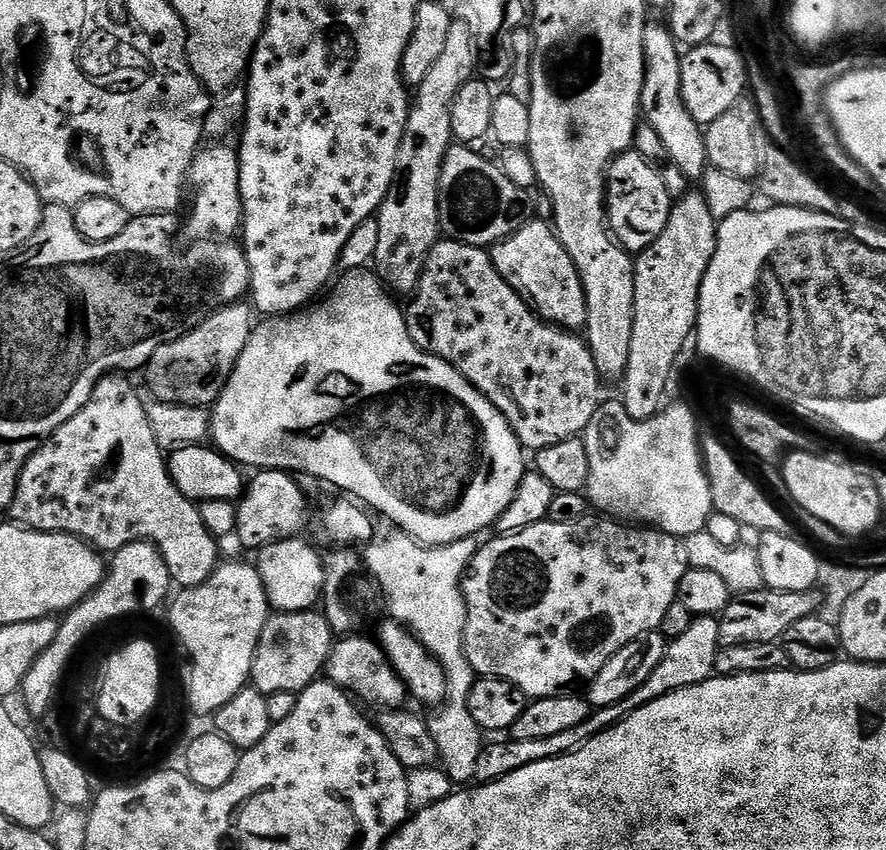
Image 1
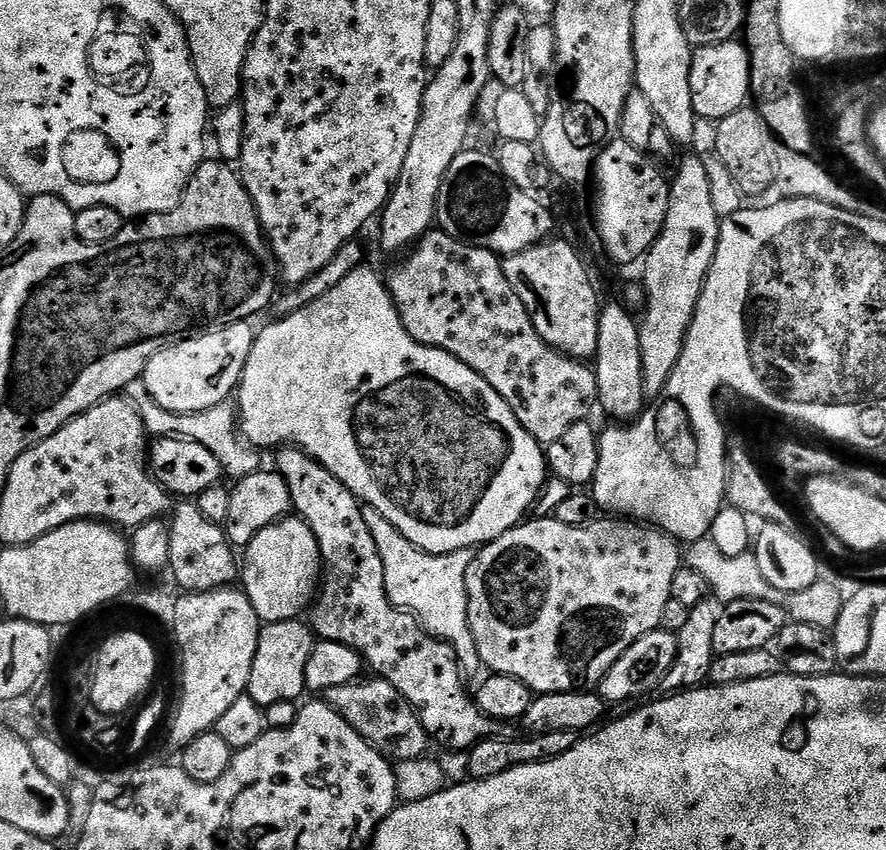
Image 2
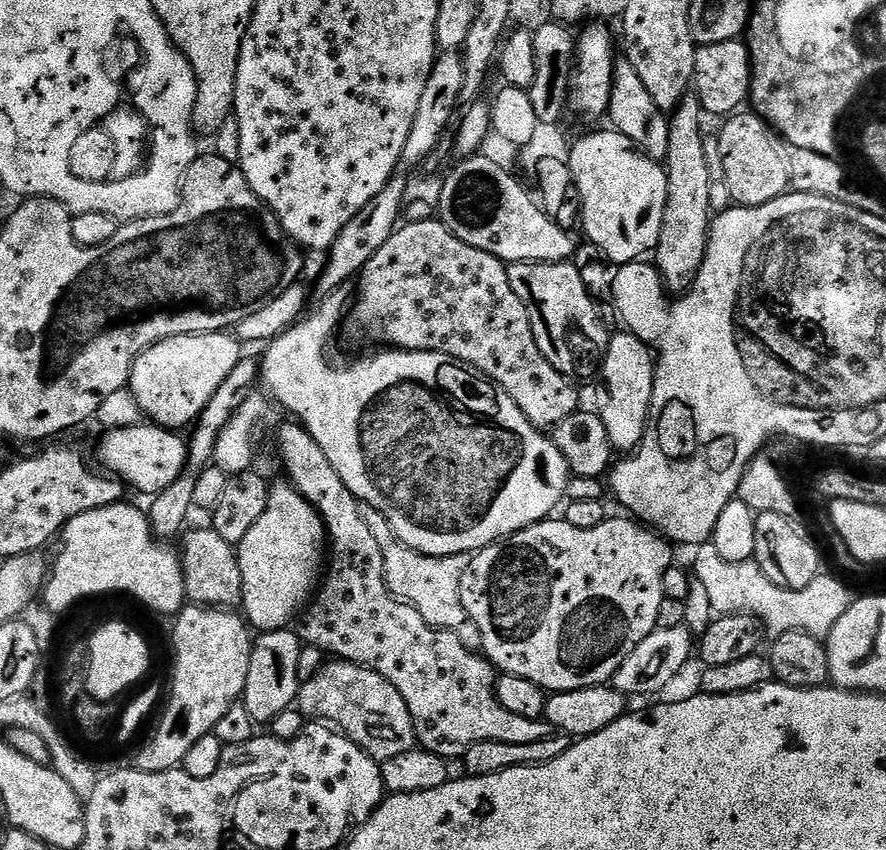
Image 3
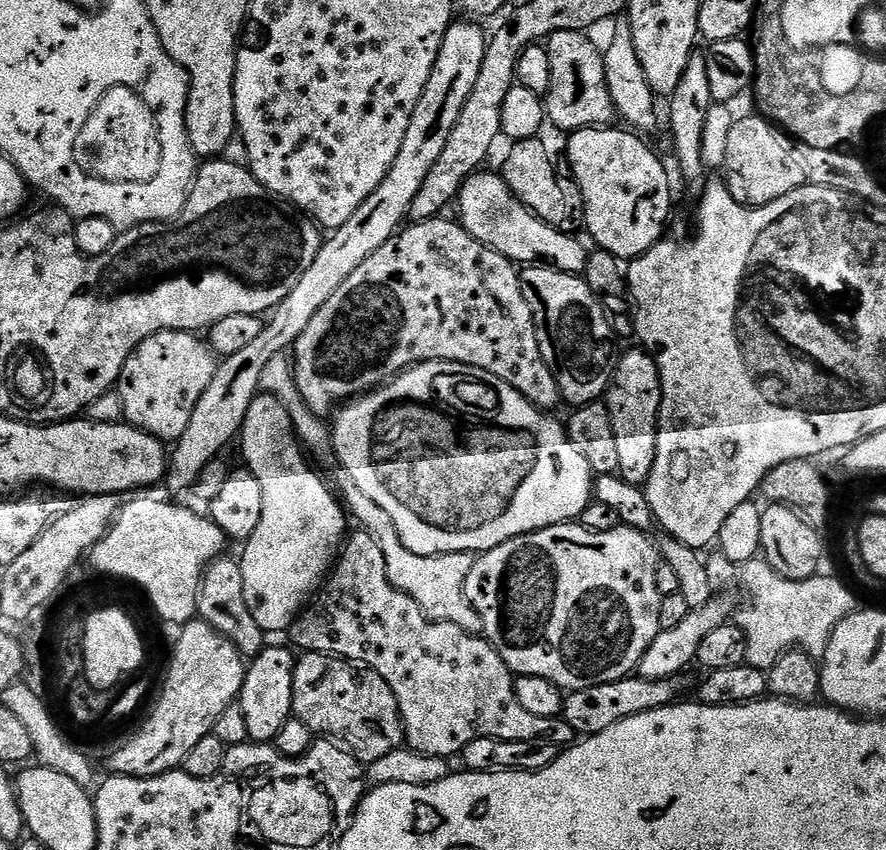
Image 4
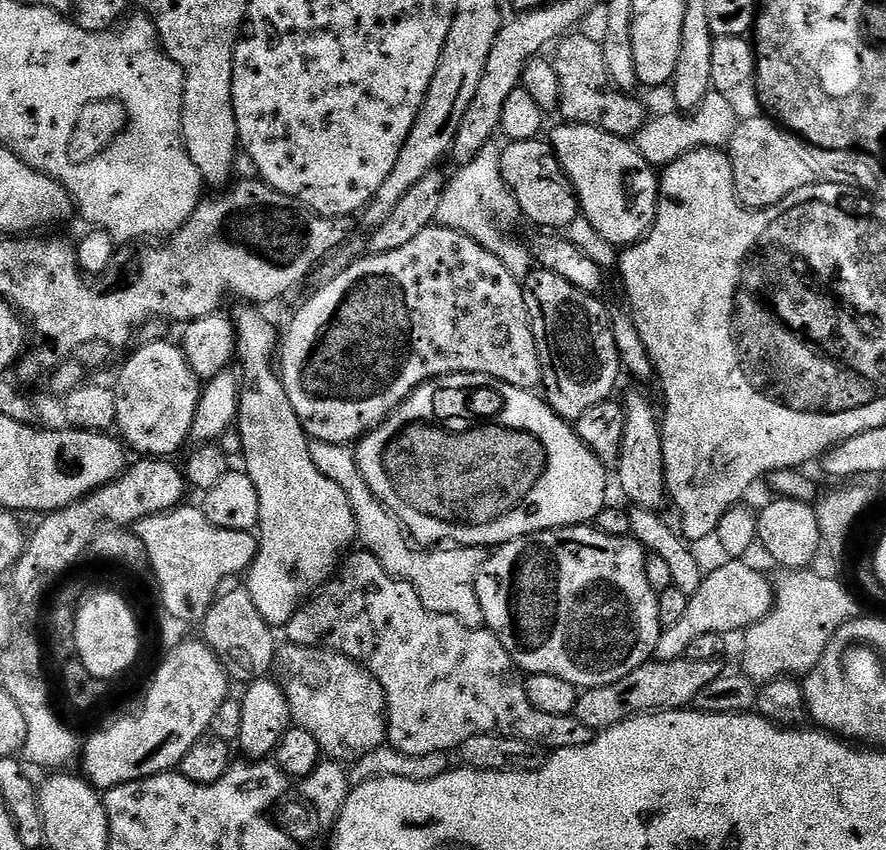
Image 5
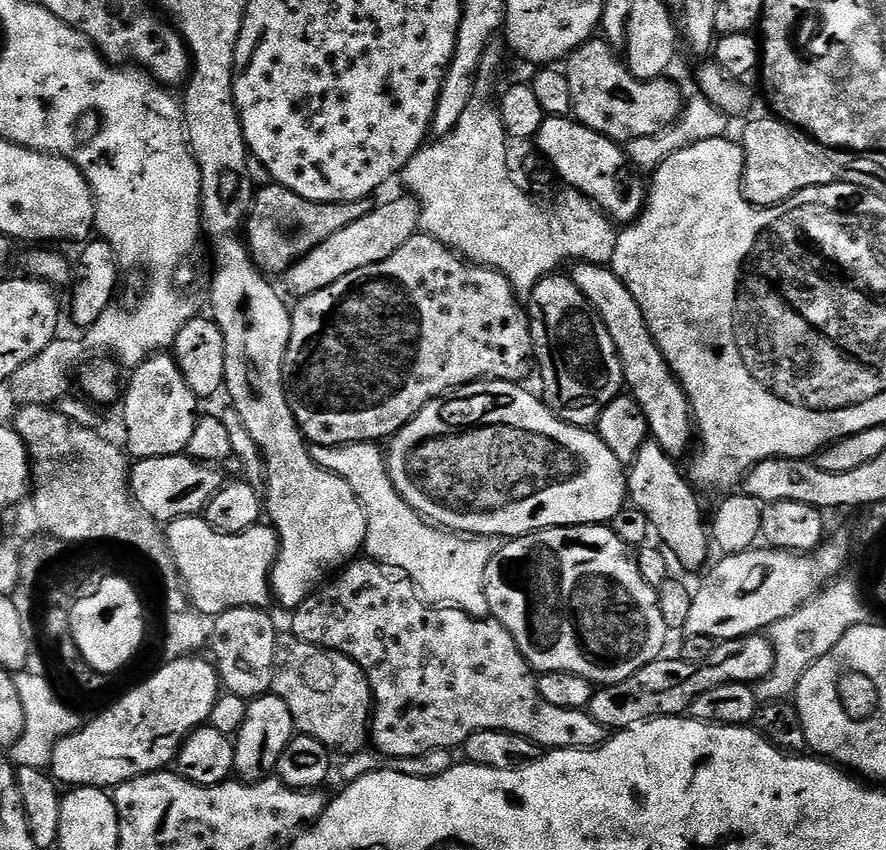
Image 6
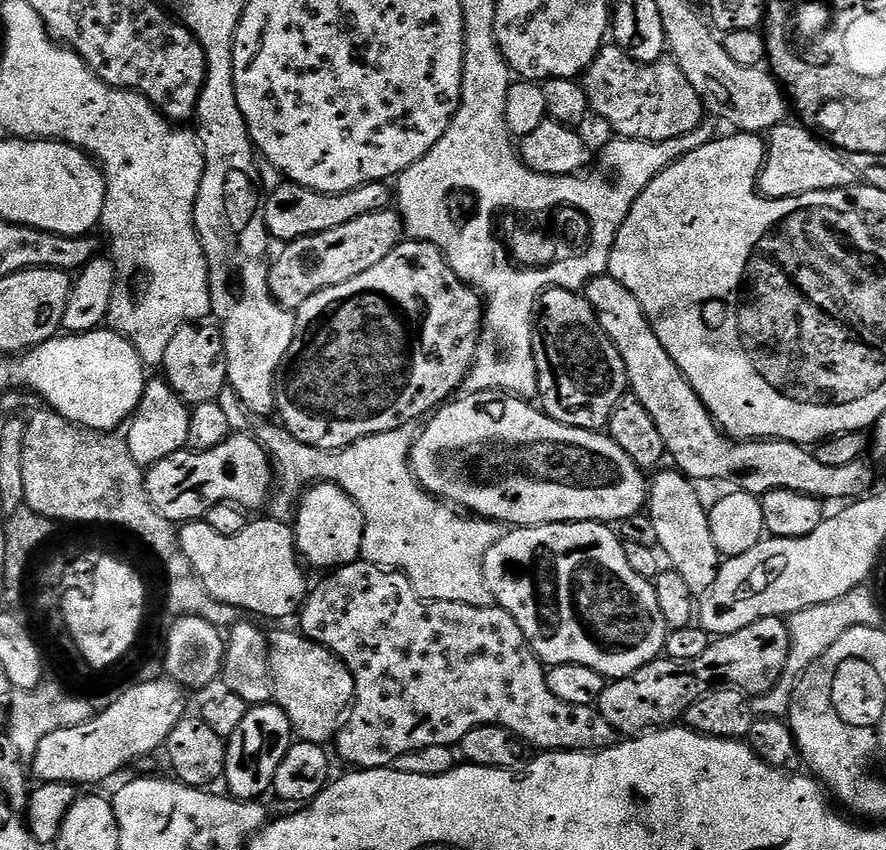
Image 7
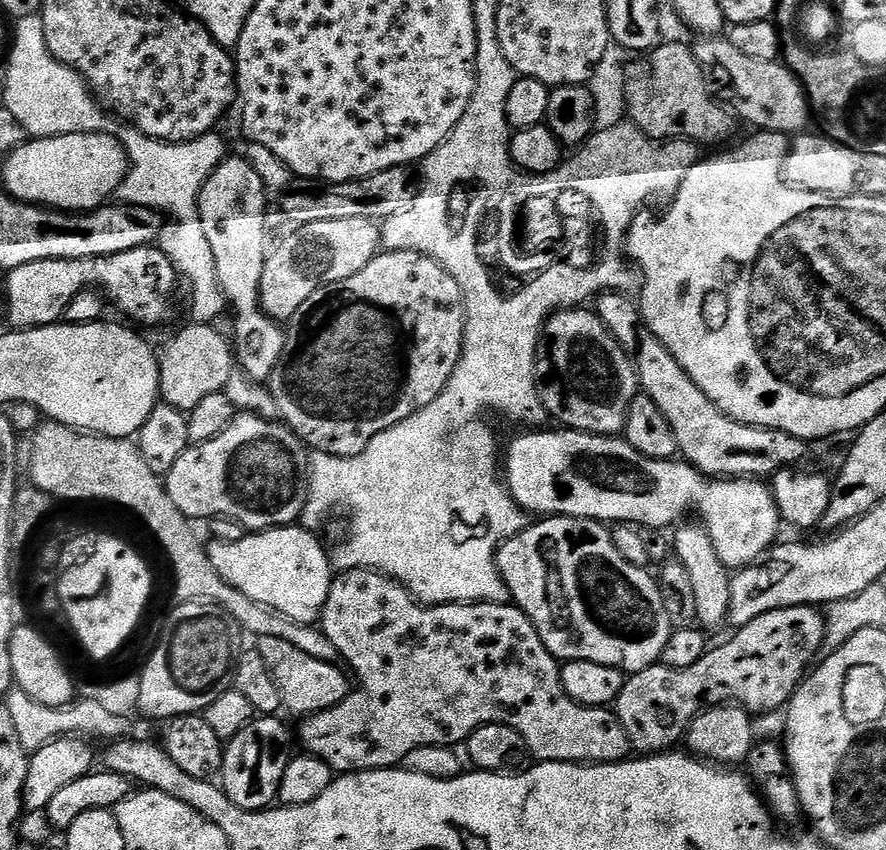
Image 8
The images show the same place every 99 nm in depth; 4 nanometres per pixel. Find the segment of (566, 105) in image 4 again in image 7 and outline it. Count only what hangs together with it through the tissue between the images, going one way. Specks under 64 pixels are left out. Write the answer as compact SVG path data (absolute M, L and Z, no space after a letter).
M605 46L584 71L582 83L588 95L588 107L625 140L666 142L690 134L706 120L706 109L700 96L686 82L686 74L671 58L652 64L640 64L615 46Z

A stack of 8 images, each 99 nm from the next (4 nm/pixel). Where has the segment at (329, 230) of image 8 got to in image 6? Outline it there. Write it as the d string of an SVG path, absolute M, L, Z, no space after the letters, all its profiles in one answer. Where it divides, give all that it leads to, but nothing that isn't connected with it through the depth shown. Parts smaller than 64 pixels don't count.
M403 194L389 204L373 207L366 218L358 218L358 222L350 222L338 234L330 234L326 242L314 246L301 260L294 260L288 267L286 279L288 288L303 298L310 294L318 294L318 290L326 290L326 286L334 286L338 278L346 278L346 274L354 274L354 270L362 270L362 266L374 266L374 262L386 262L394 250L402 250L410 238L421 231L420 204L411 194Z

